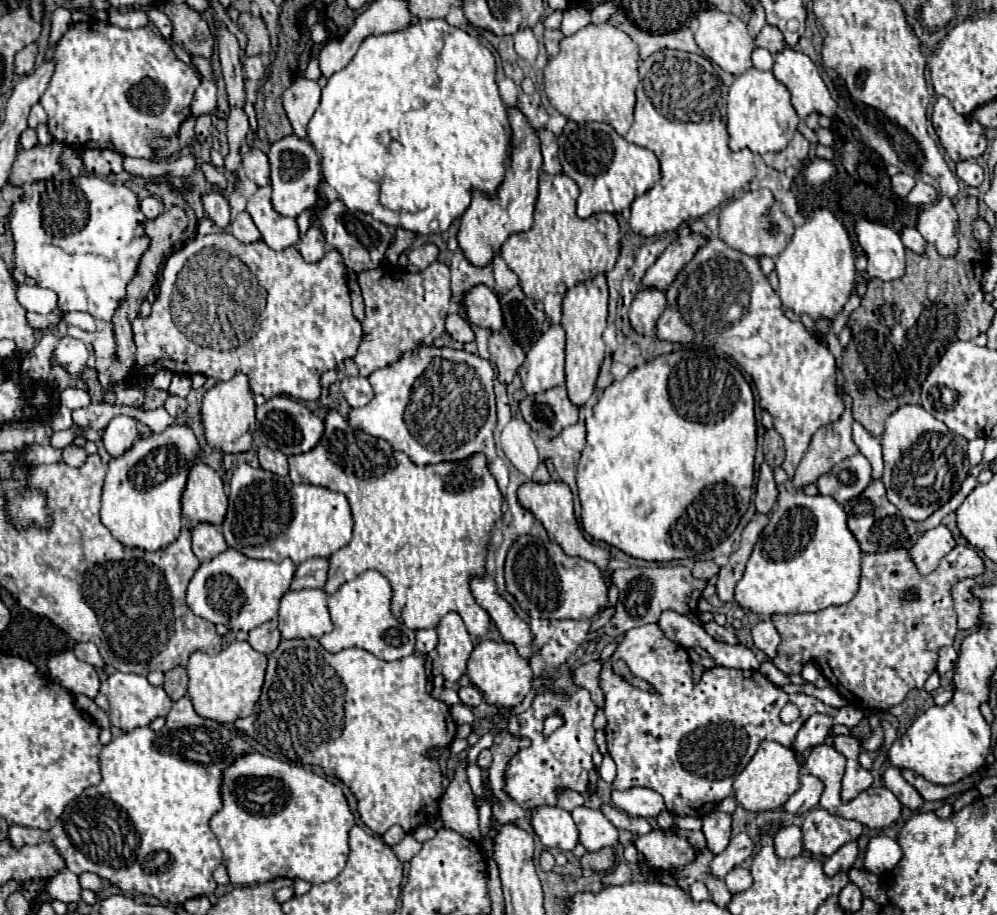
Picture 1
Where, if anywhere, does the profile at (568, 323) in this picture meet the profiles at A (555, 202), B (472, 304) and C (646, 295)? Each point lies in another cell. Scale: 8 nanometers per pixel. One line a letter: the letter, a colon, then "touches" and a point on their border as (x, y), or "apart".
A: touches (583, 281)
B: apart
C: apart

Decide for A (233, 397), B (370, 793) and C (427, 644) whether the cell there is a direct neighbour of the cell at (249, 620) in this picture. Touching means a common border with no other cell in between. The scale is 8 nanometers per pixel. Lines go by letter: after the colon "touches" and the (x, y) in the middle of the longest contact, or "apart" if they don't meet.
A: apart
B: apart
C: apart

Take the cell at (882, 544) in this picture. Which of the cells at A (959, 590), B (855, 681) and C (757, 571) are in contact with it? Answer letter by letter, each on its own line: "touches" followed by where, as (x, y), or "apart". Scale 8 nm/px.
A: apart
B: touches (883, 552)
C: touches (850, 530)

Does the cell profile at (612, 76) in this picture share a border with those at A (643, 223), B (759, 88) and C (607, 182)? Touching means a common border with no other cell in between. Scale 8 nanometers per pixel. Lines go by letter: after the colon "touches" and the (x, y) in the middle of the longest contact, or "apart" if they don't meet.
A: touches (636, 96)
B: apart
C: touches (601, 122)

